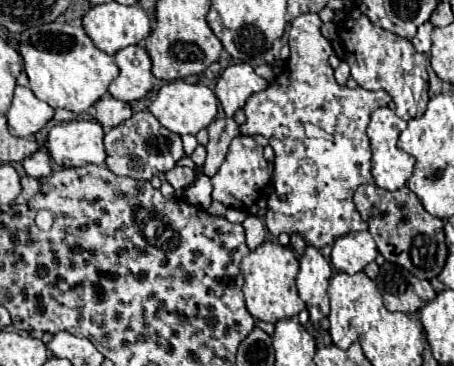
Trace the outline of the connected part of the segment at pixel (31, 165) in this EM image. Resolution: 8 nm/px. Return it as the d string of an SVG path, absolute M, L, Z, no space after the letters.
M37 151L33 155L29 155L23 161L23 171L25 175L33 177L33 179L45 179L51 175L51 157L47 151Z

